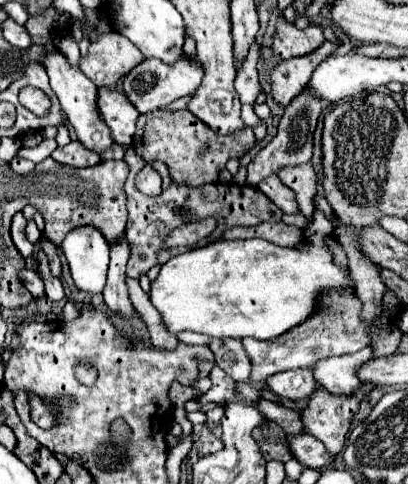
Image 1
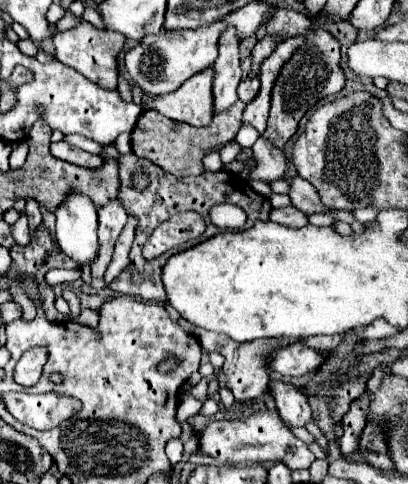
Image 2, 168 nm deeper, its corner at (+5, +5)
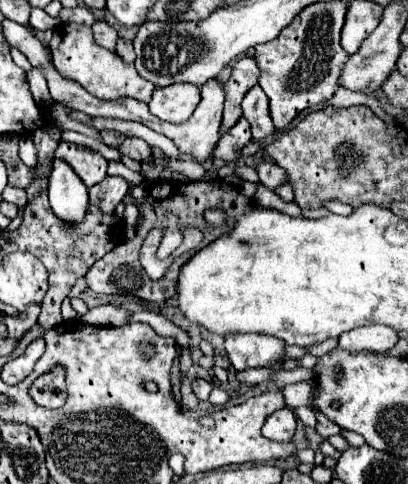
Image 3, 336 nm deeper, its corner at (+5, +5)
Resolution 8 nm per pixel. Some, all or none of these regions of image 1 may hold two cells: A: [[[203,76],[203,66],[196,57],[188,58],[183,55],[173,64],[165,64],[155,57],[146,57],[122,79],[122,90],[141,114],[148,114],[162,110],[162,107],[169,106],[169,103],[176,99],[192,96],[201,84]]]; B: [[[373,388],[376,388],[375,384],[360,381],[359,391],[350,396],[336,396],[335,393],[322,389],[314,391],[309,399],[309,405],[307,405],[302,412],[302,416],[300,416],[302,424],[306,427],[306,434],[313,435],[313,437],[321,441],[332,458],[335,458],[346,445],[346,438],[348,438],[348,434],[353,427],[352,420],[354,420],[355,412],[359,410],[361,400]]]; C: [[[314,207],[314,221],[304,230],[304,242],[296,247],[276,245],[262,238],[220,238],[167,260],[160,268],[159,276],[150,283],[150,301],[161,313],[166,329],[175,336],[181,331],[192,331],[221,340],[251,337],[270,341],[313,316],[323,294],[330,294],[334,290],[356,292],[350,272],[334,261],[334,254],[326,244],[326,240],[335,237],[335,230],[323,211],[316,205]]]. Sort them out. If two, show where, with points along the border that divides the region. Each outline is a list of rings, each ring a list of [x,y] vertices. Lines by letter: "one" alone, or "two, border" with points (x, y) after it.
A: one
B: one
C: one

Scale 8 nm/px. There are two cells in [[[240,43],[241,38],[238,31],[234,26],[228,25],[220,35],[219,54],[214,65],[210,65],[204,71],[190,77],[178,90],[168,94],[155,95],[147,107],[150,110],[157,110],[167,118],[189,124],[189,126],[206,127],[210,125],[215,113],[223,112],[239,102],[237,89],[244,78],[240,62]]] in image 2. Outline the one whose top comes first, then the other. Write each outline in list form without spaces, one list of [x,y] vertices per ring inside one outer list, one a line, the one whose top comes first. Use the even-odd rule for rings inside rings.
[[[228,25],[220,35],[219,54],[213,65],[215,113],[223,112],[239,102],[237,89],[244,78],[240,62],[240,43],[241,38],[238,31],[234,26]]]
[[[210,65],[186,80],[178,90],[155,95],[147,107],[189,126],[206,127],[215,116],[214,76],[213,65]]]

